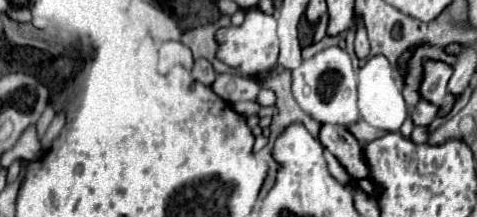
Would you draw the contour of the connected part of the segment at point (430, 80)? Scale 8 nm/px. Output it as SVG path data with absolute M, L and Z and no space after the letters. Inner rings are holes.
M423 60L423 78L421 78L419 94L423 100L439 108L437 110L439 118L447 116L459 98L457 94L451 94L447 88L451 74L453 74L451 64L441 60Z

